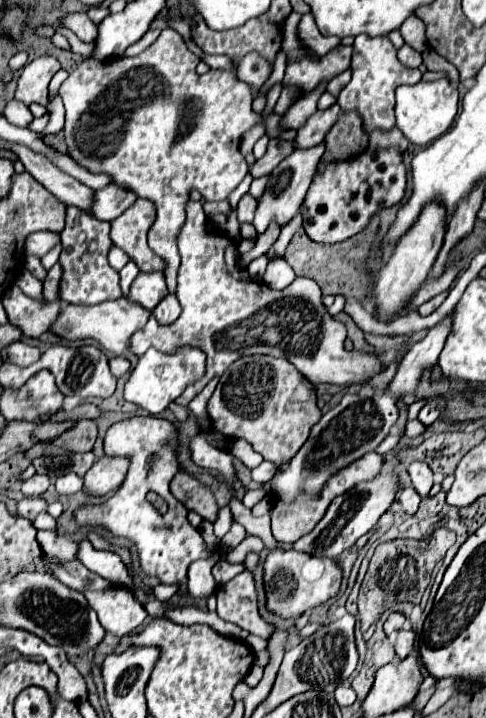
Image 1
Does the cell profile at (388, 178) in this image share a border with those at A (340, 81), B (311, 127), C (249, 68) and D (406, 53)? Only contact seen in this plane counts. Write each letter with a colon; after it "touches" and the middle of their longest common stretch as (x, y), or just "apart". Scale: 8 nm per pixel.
A: apart
B: apart
C: apart
D: apart

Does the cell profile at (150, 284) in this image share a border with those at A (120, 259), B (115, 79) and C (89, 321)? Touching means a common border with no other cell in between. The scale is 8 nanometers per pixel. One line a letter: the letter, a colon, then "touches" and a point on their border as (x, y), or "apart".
A: apart
B: touches (164, 281)
C: touches (138, 304)

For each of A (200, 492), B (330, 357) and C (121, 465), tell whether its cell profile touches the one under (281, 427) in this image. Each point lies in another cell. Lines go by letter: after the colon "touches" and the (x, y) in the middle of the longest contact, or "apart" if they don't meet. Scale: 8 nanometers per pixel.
A: apart
B: touches (273, 356)
C: apart

